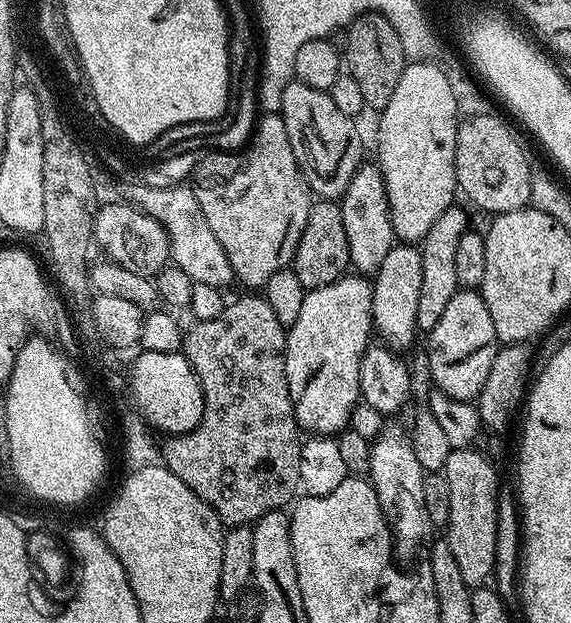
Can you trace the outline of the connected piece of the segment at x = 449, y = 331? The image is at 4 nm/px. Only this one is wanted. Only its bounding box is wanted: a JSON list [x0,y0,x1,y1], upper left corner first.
[426,288,501,402]

